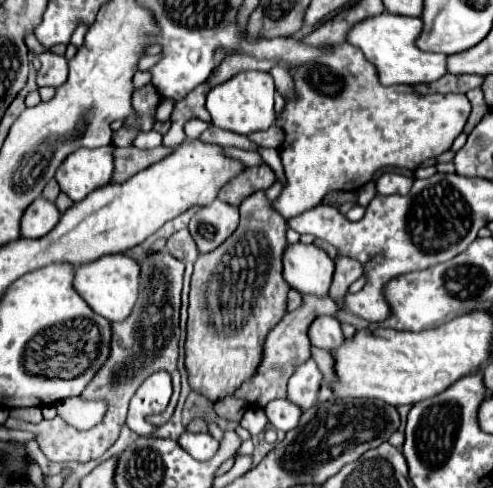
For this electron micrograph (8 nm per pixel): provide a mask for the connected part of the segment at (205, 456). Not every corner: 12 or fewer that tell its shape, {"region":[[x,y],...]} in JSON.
{"region":[[183,432],[177,444],[195,460],[209,460],[219,442],[209,434]]}

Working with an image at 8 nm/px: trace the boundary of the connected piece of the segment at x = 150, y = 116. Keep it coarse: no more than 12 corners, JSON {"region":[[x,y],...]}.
{"region":[[151,84],[133,92],[135,116],[123,126],[149,132],[161,94]]}

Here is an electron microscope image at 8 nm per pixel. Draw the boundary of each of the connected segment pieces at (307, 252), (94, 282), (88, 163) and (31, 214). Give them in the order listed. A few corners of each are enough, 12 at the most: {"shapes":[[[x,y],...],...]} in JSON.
{"shapes":[[[287,244],[283,278],[327,294],[335,262],[315,244]],[[125,254],[75,270],[73,288],[121,322],[137,302],[139,266]],[[113,146],[79,148],[55,178],[83,200],[113,176]],[[37,198],[21,218],[23,238],[41,238],[59,222],[53,202]]]}

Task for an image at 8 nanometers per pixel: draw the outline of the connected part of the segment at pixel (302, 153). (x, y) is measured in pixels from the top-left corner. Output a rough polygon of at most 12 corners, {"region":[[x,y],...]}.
{"region":[[349,42],[289,70],[285,220],[463,132],[465,94],[381,86]]}

